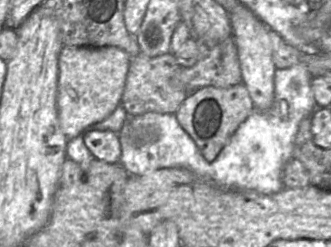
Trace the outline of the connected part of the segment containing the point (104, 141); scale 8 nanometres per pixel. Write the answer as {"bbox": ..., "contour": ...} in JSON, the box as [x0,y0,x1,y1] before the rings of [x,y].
{"bbox":[83,130,121,164],"contour":[[[90,130],[83,133],[83,141],[97,160],[109,164],[120,163],[121,144],[118,133],[112,131]]]}

